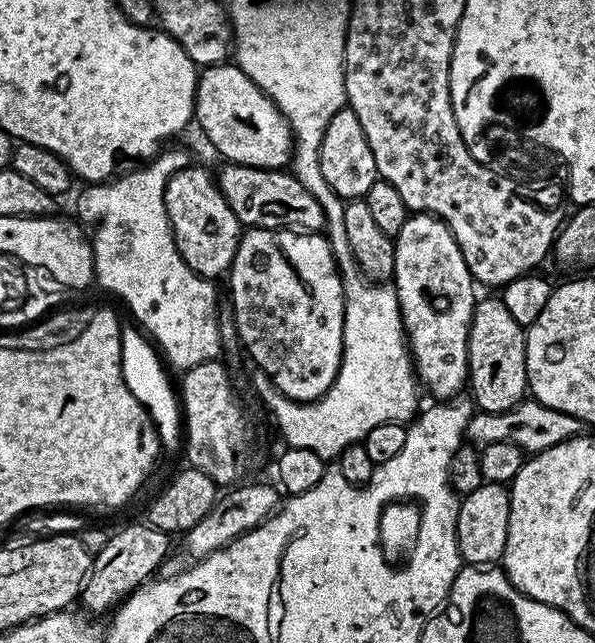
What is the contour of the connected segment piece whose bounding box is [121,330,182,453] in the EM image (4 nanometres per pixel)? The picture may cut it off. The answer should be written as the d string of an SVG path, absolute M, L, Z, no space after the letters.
M141 331L121 333L123 342L122 370L126 386L147 410L156 425L157 436L160 437L161 447L165 453L181 451L182 448L182 416L180 403L174 386L170 384L164 370L165 365L157 349L143 336Z

